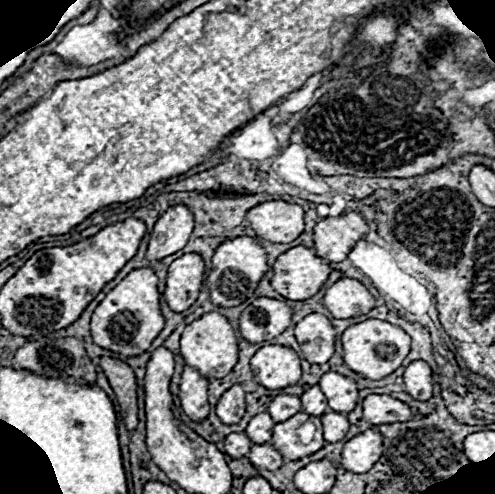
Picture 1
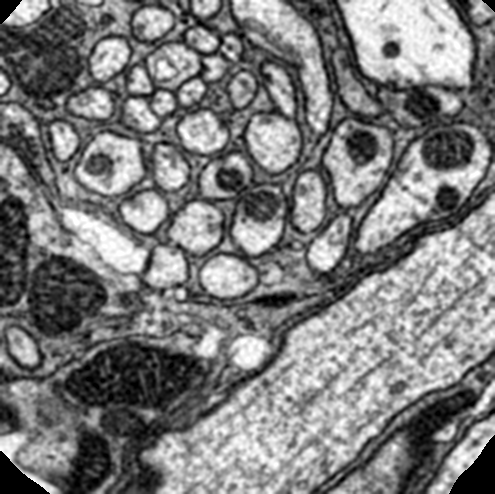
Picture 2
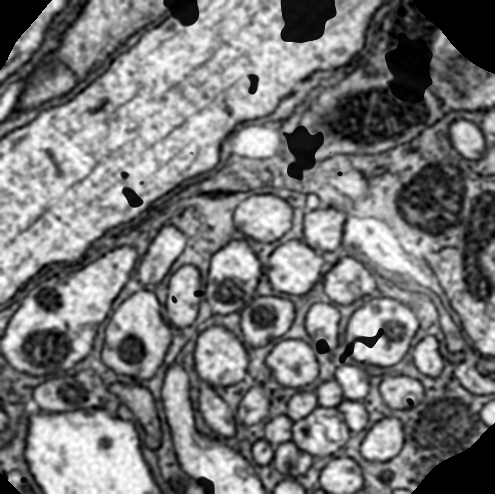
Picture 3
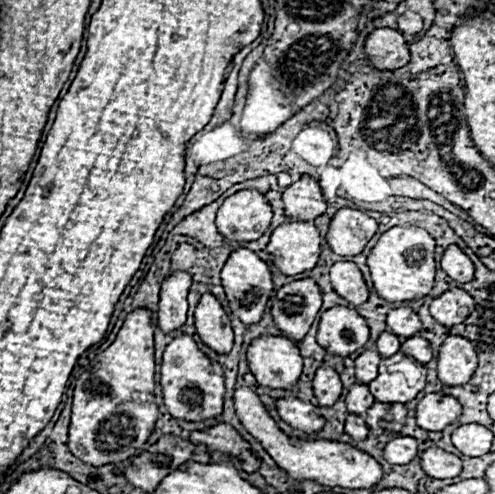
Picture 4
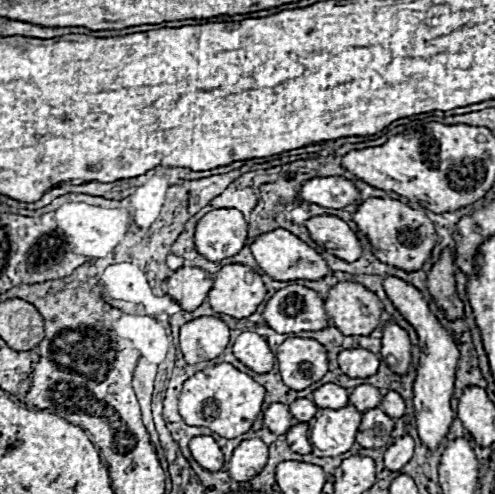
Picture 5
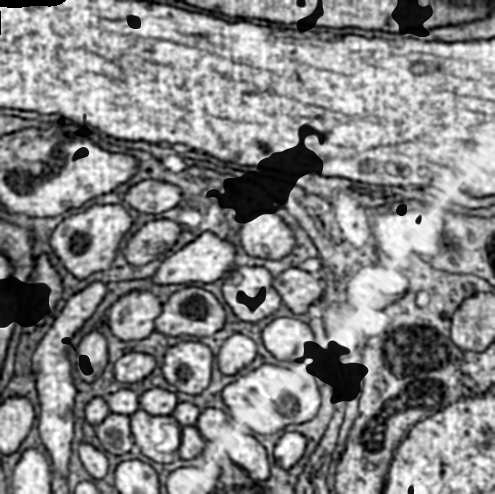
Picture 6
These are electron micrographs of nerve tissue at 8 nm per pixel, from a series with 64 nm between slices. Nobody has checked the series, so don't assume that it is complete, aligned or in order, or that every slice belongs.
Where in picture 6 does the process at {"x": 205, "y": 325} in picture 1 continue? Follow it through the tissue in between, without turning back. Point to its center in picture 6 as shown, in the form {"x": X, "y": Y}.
{"x": 132, "y": 318}

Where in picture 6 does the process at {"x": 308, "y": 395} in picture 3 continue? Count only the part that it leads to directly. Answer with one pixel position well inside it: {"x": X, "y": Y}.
{"x": 158, "y": 403}

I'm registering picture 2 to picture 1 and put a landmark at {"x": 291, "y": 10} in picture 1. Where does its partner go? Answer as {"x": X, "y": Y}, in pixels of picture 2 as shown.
{"x": 238, "y": 488}

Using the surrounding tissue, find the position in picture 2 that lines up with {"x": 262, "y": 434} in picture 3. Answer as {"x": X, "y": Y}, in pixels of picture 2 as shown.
{"x": 232, "y": 60}

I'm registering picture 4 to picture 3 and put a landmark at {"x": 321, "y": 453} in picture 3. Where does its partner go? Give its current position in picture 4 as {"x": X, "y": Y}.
{"x": 407, "y": 397}

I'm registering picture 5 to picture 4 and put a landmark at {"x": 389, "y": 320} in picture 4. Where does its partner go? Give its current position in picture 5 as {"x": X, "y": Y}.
{"x": 278, "y": 403}

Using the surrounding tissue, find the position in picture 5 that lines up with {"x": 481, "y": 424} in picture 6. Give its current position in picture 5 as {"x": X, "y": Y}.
{"x": 16, "y": 428}

